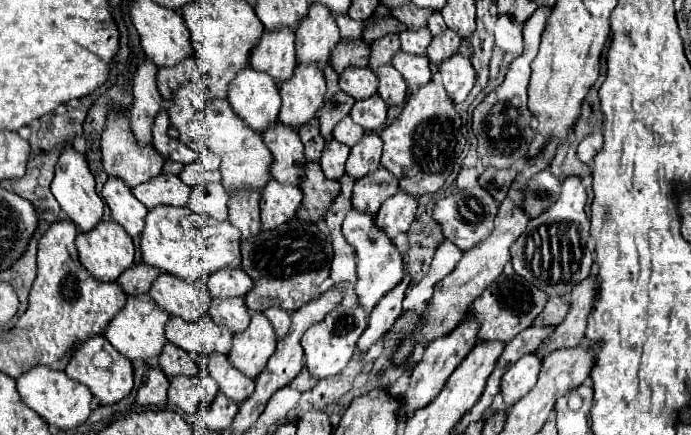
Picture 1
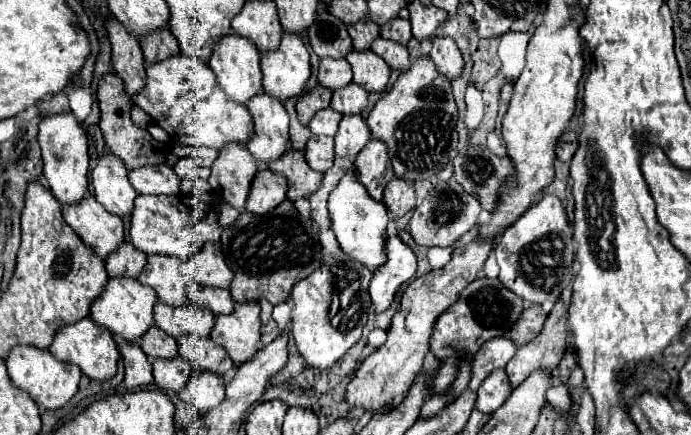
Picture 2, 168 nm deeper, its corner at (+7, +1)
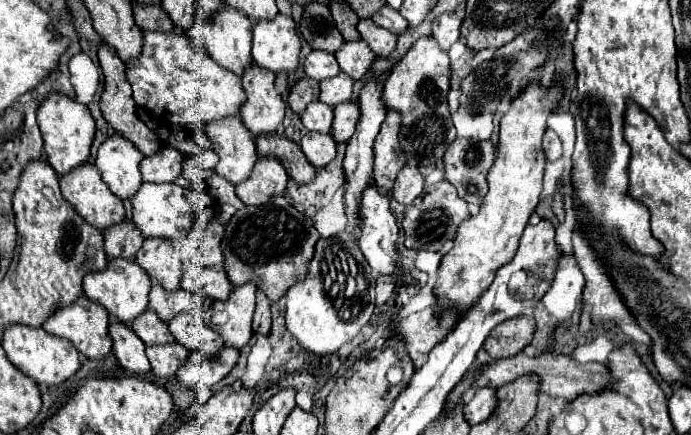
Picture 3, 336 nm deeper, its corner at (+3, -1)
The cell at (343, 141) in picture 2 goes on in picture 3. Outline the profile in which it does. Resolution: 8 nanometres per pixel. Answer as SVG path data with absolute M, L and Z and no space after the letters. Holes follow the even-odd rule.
M349 101L349 103L339 103L339 107L333 109L335 111L335 119L333 119L333 139L337 143L347 143L351 139L351 135L355 133L355 125L359 119L359 107Z

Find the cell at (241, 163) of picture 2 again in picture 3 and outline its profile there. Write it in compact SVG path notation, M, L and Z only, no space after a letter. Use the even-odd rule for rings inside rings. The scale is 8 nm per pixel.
M235 115L235 119L217 119L215 123L207 123L205 133L219 155L215 171L235 185L247 179L259 157L253 135L243 127L241 117Z

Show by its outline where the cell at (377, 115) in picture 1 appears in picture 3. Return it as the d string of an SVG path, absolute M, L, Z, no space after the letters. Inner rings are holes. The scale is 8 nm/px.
M339 73L331 79L319 83L319 101L335 107L339 103L347 103L353 95L353 79L345 73Z

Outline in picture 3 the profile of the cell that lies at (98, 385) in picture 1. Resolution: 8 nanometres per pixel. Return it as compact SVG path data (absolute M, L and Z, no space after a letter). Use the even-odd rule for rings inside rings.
M81 295L71 307L55 311L43 329L51 335L69 339L85 357L105 357L113 341L109 337L109 315L97 303Z

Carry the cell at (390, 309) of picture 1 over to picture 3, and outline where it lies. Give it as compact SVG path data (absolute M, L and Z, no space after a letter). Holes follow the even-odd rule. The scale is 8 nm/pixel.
M375 183L365 187L363 195L359 199L359 229L361 229L361 237L357 243L359 243L367 263L371 265L371 269L375 269L381 275L395 275L395 269L397 269L395 267L395 263L397 263L395 241L399 235L399 227L395 223L391 207L389 207L389 195L379 191L379 187Z

